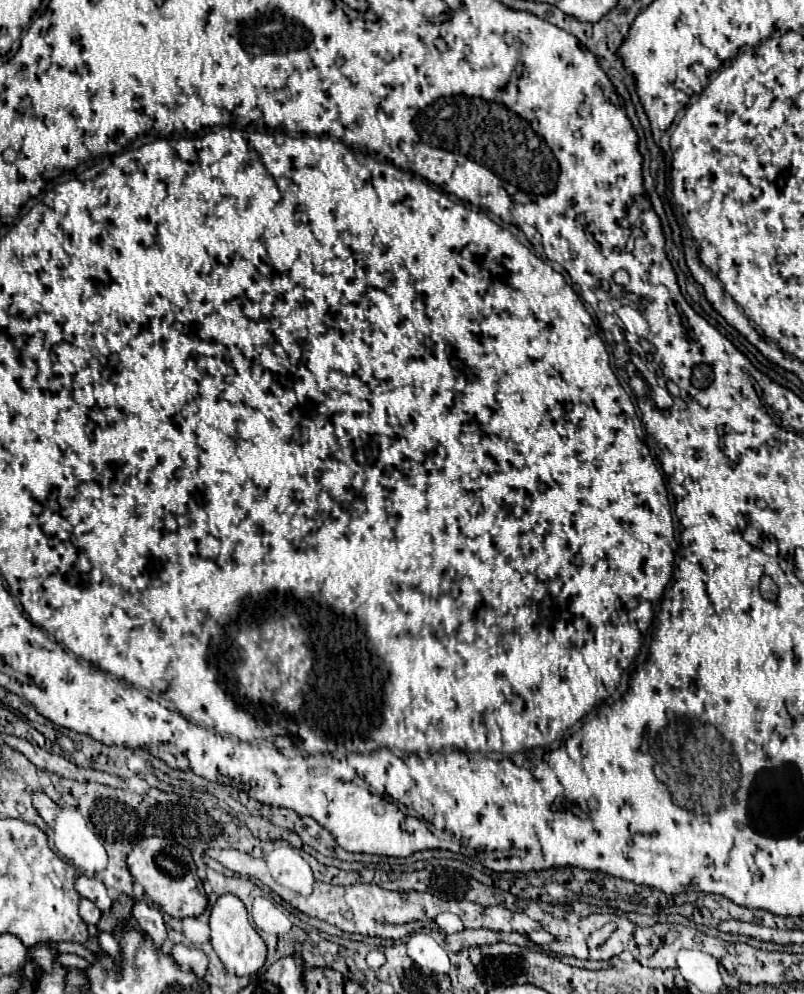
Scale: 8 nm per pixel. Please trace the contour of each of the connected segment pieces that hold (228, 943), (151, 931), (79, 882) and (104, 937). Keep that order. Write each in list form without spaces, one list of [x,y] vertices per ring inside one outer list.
[[[222,895],[210,915],[210,929],[212,929],[212,947],[218,953],[220,961],[224,963],[226,971],[232,975],[254,975],[266,961],[266,943],[256,933],[256,929],[248,921],[248,913],[244,903],[236,895]]]
[[[134,903],[132,915],[140,923],[142,931],[146,931],[158,947],[162,947],[166,943],[166,925],[164,925],[162,915],[160,915],[158,909],[154,909],[146,903]]]
[[[80,875],[80,877],[76,879],[76,889],[78,889],[78,893],[80,893],[82,897],[90,899],[92,903],[96,903],[96,907],[98,907],[102,913],[108,913],[108,911],[110,911],[112,899],[108,897],[108,891],[106,891],[106,887],[104,887],[102,881]]]
[[[100,933],[98,941],[100,941],[100,947],[104,949],[104,953],[108,953],[108,955],[120,955],[120,943],[114,939],[112,933]]]

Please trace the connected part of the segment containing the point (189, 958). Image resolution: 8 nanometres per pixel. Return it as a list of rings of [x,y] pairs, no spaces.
[[[172,945],[168,953],[182,971],[192,971],[198,977],[204,977],[208,969],[208,959],[200,949],[192,949],[186,945]]]

